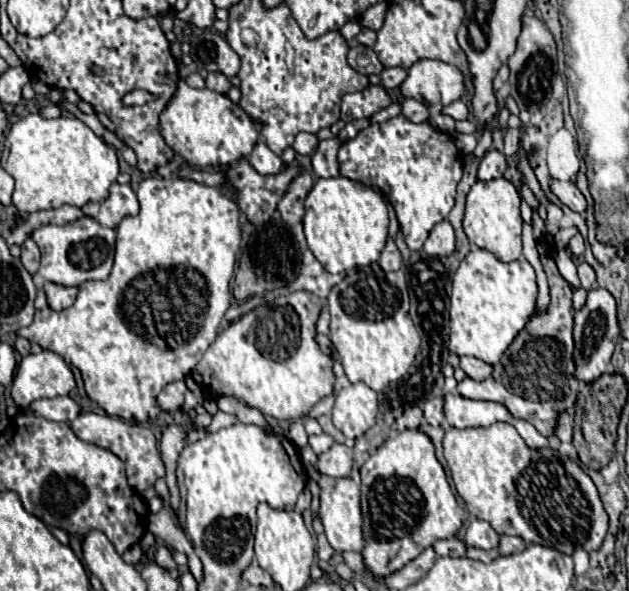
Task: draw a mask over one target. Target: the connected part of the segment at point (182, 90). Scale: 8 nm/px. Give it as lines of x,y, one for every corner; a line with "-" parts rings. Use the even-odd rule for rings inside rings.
185,81
177,83
173,99
165,105
159,115
159,131
165,143
181,155
191,167
225,167
241,157
247,157
259,139
261,125
251,121
251,117
227,95
203,89
193,89

